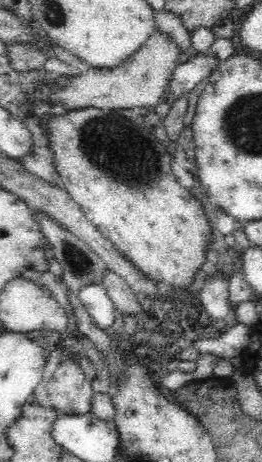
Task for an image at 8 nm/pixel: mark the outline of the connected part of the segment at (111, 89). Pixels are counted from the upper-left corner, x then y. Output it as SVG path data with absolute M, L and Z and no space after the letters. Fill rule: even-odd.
M153 29L149 39L145 41L131 57L128 57L122 65L113 69L90 68L90 70L77 74L57 90L47 88L41 84L32 95L32 99L50 99L55 104L60 104L67 111L96 108L107 109L132 109L147 107L150 110L160 103L161 96L165 93L166 87L170 85L172 73L180 63L180 55L183 54L178 44L165 32Z

